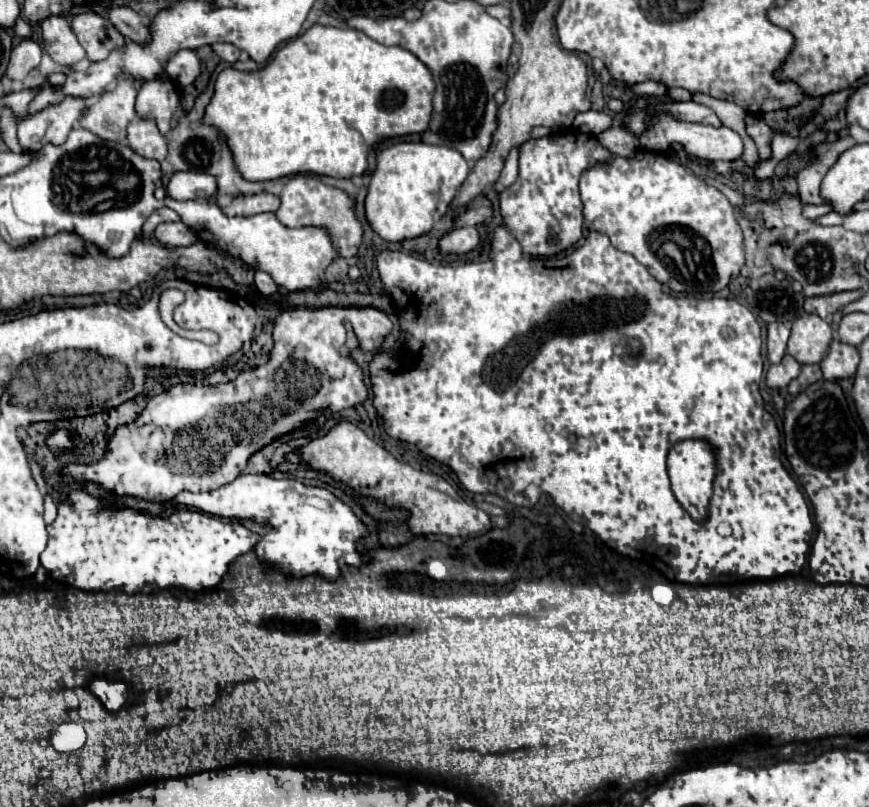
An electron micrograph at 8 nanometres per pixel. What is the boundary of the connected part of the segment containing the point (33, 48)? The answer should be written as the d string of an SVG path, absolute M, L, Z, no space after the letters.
M26 38L12 50L6 74L12 80L24 80L30 74L30 70L34 70L40 64L40 60L42 60L40 44Z

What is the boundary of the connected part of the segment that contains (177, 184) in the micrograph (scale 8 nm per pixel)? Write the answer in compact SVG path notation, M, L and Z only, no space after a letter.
M176 172L168 186L174 200L200 200L216 196L216 178L204 172Z

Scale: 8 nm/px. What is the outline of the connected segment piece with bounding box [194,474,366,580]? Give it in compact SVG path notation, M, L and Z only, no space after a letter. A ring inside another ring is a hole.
M240 474L232 484L214 492L194 494L194 508L226 518L270 522L274 532L268 532L268 543L256 545L257 556L292 576L320 574L328 580L336 580L342 574L344 564L358 566L360 556L364 554L358 538L364 536L366 526L354 516L354 512L328 490L302 484L290 477L274 480L266 474ZM210 500L216 500L216 510L212 510Z

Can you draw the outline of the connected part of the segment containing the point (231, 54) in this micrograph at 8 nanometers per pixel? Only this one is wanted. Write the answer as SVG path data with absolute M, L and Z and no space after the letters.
M212 44L212 50L214 50L222 60L226 60L228 64L238 62L238 58L240 58L240 50L238 50L236 46L232 46L232 44Z

